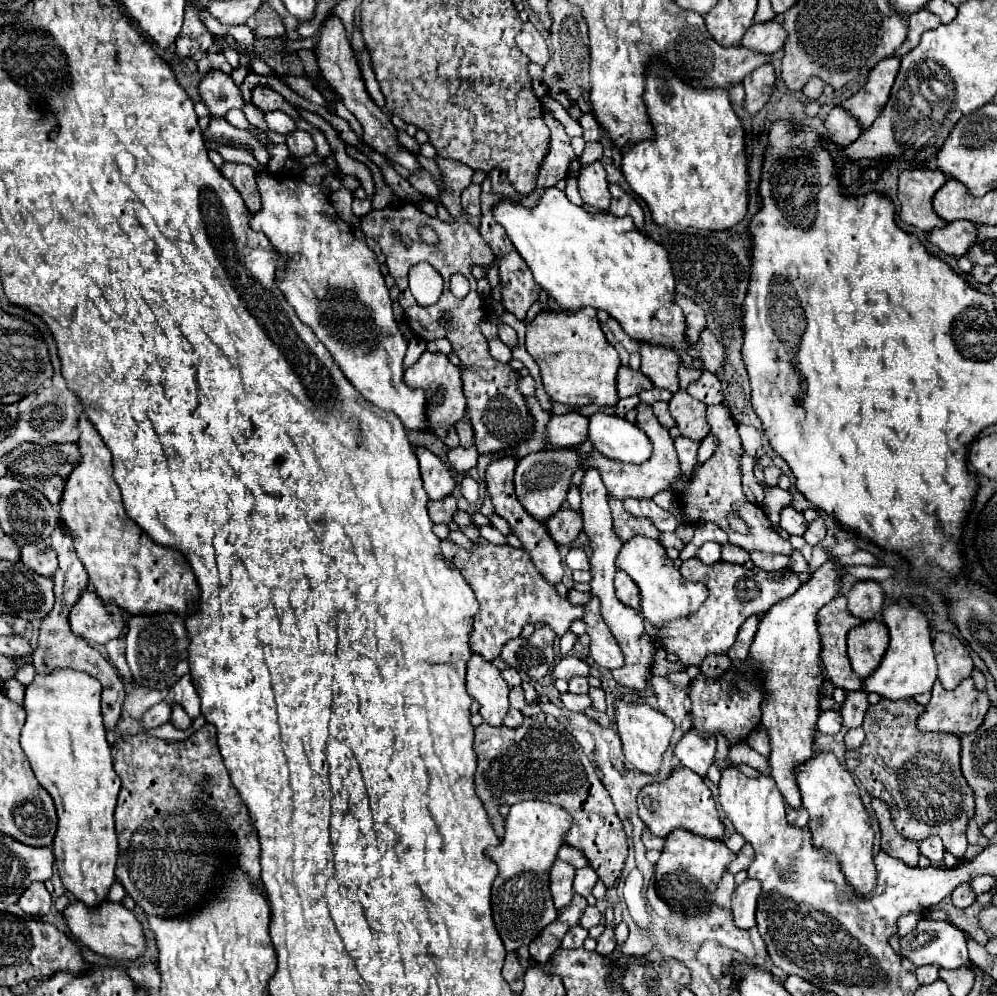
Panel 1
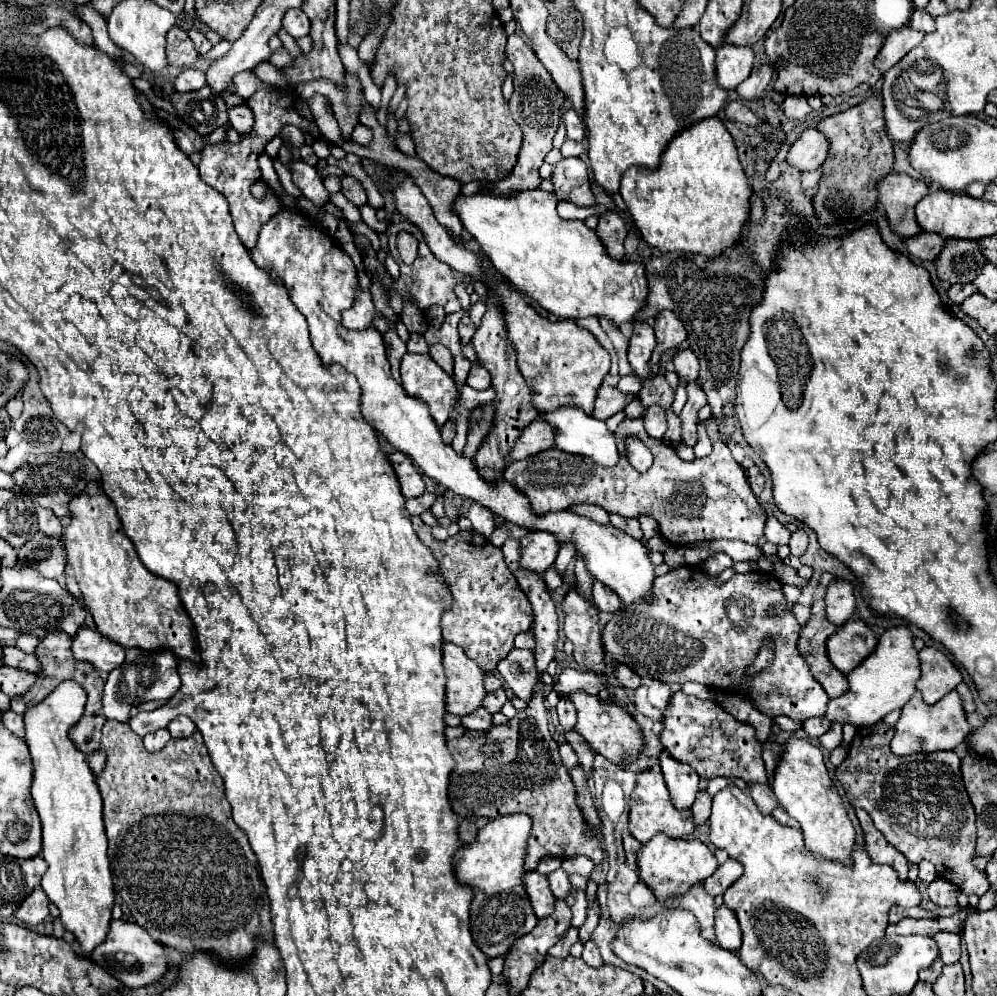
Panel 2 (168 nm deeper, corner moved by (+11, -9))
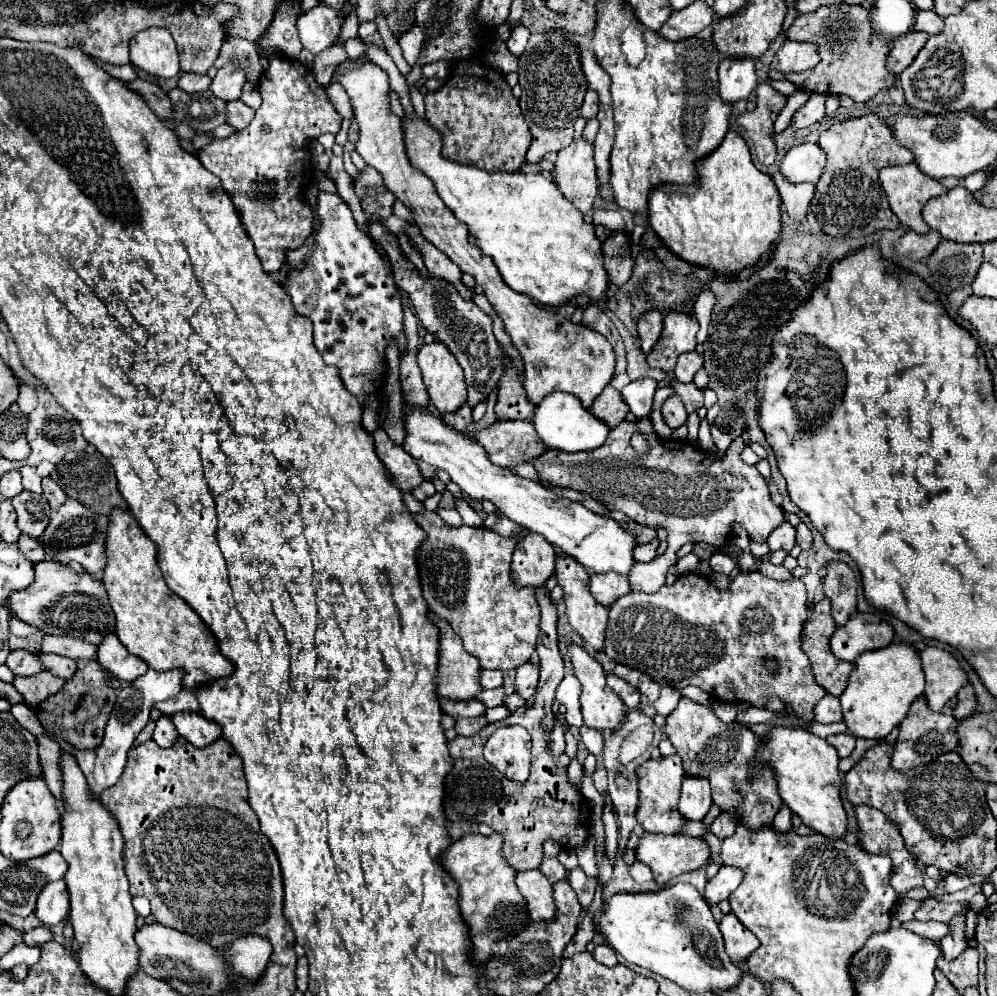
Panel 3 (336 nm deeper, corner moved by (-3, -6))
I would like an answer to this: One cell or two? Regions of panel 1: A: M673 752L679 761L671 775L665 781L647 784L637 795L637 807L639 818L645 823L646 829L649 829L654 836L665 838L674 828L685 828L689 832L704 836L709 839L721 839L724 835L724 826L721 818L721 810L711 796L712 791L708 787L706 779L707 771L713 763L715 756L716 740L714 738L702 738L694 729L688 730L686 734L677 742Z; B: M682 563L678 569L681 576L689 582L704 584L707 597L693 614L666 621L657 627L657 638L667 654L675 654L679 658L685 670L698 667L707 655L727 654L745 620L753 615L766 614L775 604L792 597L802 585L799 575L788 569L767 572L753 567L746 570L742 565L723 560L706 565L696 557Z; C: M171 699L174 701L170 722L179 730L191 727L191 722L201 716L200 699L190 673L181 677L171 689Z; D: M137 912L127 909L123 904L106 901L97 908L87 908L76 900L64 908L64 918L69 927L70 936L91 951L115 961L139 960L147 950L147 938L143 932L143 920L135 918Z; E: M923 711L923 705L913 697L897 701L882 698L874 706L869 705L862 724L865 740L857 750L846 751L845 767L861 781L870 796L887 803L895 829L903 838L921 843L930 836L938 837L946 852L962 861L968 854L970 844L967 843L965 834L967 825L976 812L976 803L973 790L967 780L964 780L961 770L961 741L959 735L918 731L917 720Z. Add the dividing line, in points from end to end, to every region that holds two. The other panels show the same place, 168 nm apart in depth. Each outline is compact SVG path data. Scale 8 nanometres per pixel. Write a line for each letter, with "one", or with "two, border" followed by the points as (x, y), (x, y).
A: two, border (679, 764), (691, 769), (698, 776), (705, 779)
B: one
C: two, border (174, 704), (176, 703), (192, 720)
D: one
E: one

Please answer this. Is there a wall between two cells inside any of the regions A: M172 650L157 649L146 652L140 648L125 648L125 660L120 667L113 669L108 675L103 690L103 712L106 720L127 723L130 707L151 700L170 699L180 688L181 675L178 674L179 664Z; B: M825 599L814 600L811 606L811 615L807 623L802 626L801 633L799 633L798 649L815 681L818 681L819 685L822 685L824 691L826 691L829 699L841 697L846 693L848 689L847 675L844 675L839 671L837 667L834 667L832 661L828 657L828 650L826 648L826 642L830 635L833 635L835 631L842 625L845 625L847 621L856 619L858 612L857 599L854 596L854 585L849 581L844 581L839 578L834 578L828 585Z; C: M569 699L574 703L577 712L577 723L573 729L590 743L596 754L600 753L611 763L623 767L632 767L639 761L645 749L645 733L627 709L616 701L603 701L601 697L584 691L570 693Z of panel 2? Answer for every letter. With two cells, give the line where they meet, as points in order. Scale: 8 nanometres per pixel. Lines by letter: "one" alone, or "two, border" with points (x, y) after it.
A: one
B: two, border (825, 599), (825, 614), (838, 628)
C: one

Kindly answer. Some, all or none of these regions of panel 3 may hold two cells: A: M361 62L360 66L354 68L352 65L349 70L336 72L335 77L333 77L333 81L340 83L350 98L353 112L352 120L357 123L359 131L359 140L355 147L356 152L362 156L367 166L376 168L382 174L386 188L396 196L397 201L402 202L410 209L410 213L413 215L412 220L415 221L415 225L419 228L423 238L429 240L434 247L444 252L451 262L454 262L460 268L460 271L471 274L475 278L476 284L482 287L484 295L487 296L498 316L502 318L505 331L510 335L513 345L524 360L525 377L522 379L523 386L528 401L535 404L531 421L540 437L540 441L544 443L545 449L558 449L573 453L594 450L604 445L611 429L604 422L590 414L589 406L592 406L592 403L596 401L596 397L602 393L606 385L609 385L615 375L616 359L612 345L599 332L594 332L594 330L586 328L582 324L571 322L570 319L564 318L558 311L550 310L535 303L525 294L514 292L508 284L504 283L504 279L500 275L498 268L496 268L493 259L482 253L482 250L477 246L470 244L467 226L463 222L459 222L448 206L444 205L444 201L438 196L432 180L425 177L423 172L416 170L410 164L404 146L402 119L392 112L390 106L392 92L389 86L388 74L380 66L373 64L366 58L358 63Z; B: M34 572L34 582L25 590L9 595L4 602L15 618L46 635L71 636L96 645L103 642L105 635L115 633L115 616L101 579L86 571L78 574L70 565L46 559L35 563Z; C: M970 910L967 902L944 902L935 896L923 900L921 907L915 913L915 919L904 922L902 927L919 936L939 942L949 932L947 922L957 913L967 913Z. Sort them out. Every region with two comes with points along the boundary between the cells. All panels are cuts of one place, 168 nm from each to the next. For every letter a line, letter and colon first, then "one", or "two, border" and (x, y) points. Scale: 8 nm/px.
A: two, border (535, 404), (551, 391), (558, 390), (571, 393), (588, 409)
B: one
C: two, border (914, 919), (939, 920), (946, 923)

